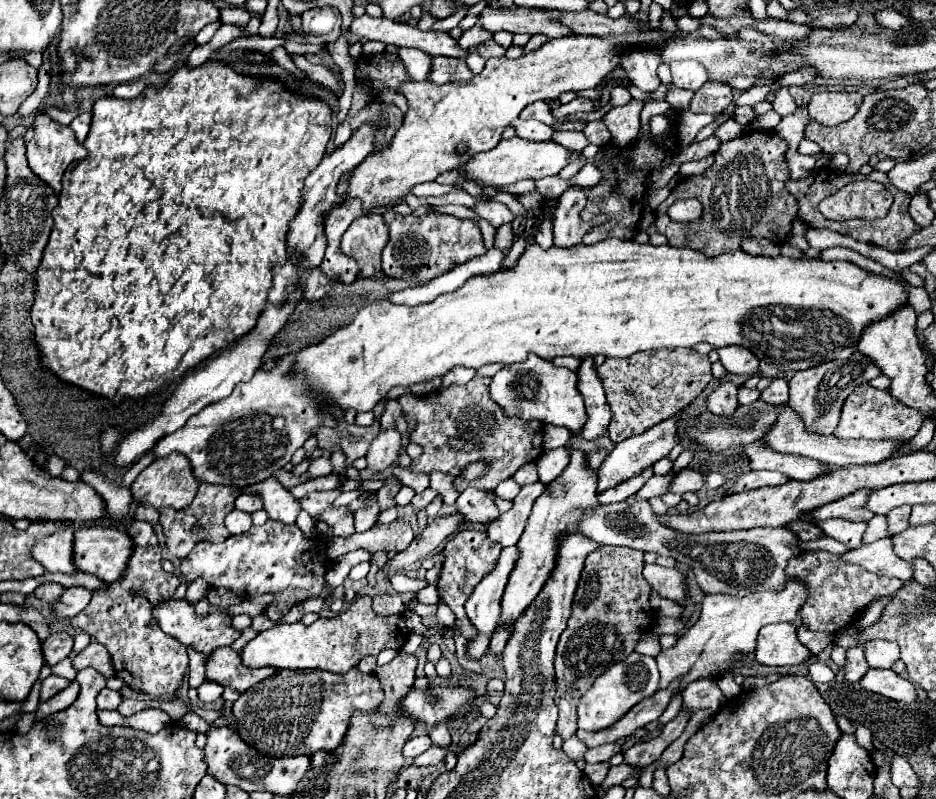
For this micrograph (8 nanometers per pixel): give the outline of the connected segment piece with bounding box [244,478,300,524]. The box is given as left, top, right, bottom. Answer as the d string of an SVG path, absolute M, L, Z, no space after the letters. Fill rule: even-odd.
M268 478L260 484L254 484L250 488L244 488L244 492L256 492L264 498L264 510L272 520L278 520L282 524L294 524L300 512L298 500L276 480Z

